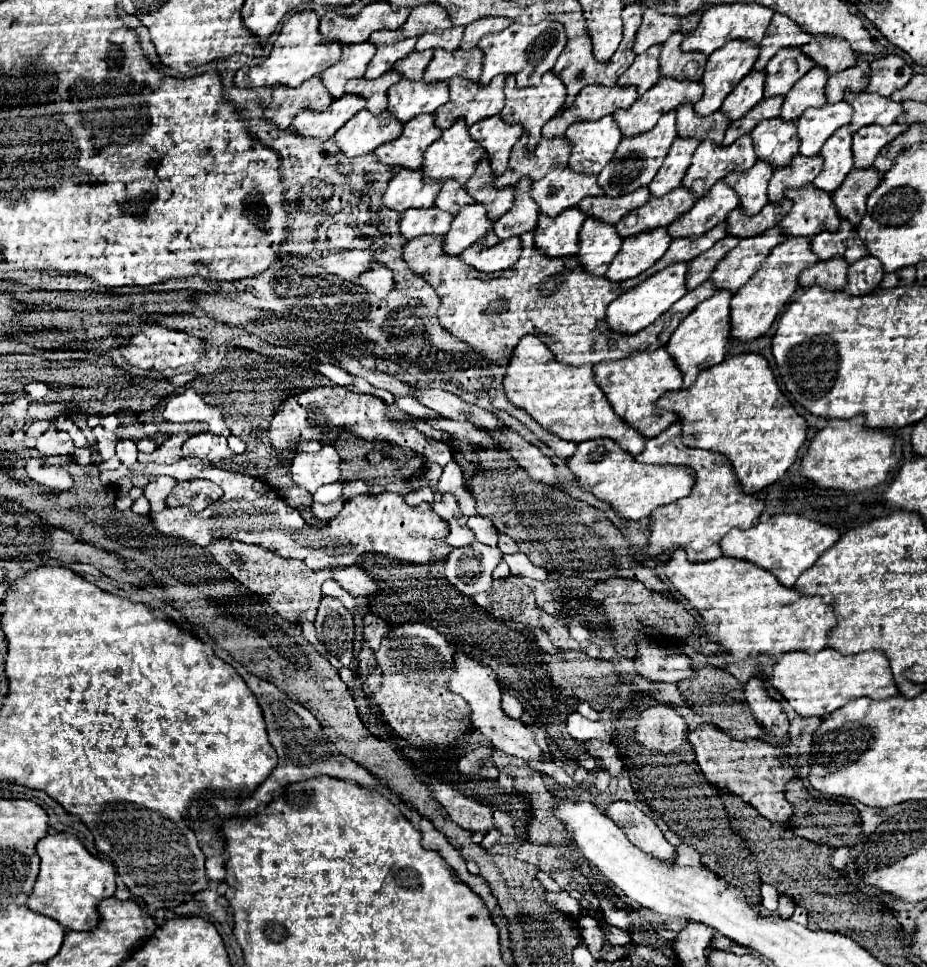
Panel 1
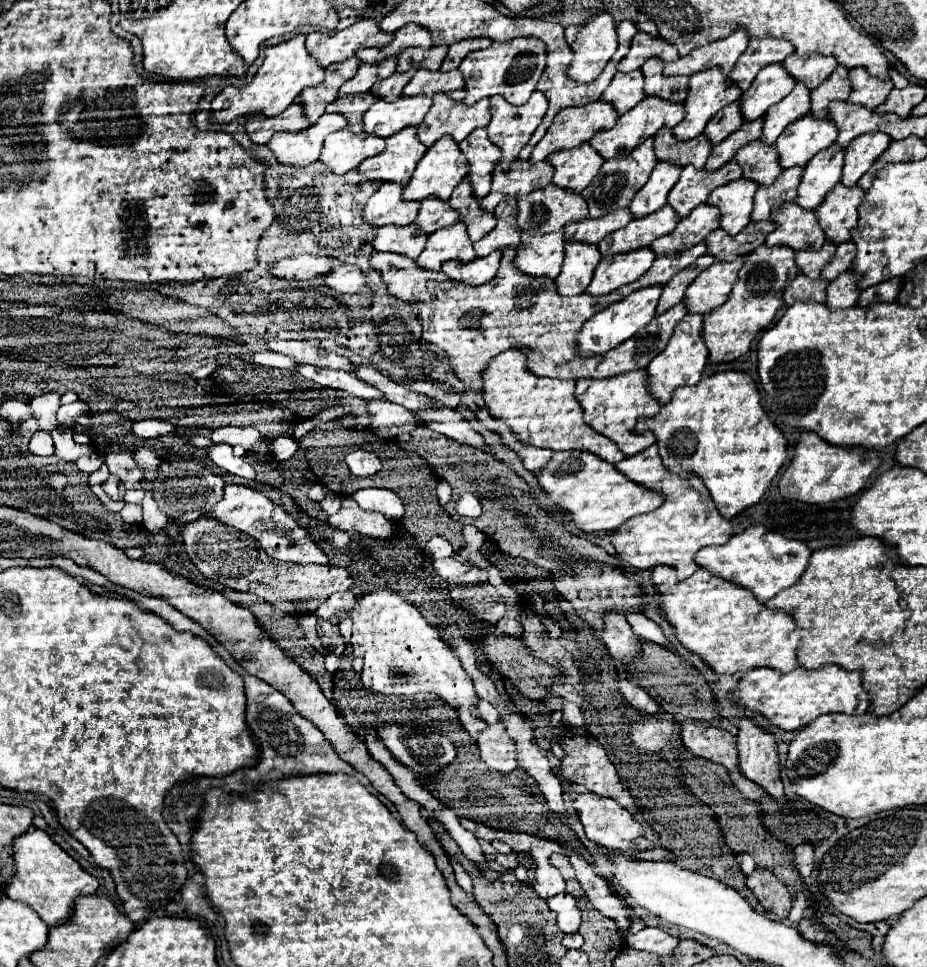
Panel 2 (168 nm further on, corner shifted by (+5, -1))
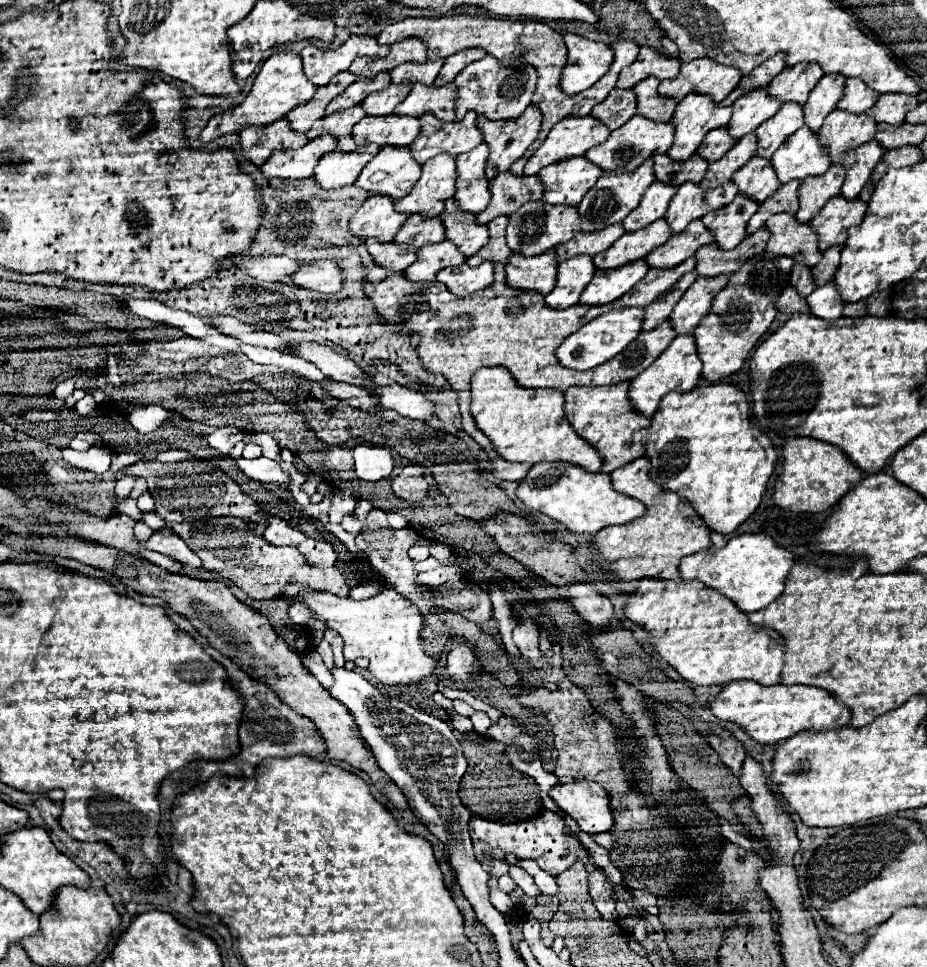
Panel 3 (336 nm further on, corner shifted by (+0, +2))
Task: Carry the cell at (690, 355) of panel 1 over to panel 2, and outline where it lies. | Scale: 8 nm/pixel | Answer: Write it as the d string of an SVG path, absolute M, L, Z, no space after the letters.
M687 313L675 327L667 347L649 363L647 367L647 373L649 373L649 379L651 379L651 393L655 399L659 399L661 403L667 403L675 391L675 387L679 385L695 385L701 381L703 377L703 369L707 365L707 359L709 359L709 349L703 341L703 319L705 315L703 313Z

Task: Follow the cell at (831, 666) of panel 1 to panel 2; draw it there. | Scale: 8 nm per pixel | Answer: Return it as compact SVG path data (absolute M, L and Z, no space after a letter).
M835 663L819 669L797 667L791 673L781 673L771 667L757 667L747 671L739 685L731 691L731 699L753 711L765 715L773 725L785 731L797 731L825 713L847 713L861 715L871 707L871 697L863 687L861 671L849 671Z

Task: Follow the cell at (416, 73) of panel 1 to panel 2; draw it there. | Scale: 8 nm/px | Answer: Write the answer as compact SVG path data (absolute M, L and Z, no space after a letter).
M409 69L409 71L405 71L405 73L393 73L393 75L385 77L385 79L379 79L379 81L371 87L371 91L373 91L375 95L379 95L379 97L385 97L385 99L399 99L401 93L403 93L403 87L409 83L409 79L411 79L413 75L415 75L413 69Z

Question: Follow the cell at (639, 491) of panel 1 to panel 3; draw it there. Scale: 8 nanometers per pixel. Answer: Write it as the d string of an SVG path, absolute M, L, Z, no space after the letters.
M542 462L534 464L528 474L520 480L516 488L516 496L532 510L546 514L556 520L568 532L576 534L594 534L612 524L626 524L646 508L638 504L638 500L630 500L630 496L622 496L614 492L610 484L610 476L602 472L582 472L582 468L574 468L574 464L558 464L558 462Z

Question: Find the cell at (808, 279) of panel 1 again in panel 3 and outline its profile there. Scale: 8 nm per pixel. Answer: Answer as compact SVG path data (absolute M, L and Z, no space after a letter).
M792 286L784 288L784 292L780 294L780 298L776 300L774 306L778 312L784 312L784 314L794 314L794 312L806 314L806 312L810 312L806 300L802 296L798 296L798 292Z

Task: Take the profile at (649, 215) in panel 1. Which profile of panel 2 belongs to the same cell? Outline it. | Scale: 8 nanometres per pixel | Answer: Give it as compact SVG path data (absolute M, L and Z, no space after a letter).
M665 205L659 211L653 211L641 219L633 219L627 223L627 227L621 227L619 231L613 231L599 243L599 251L603 255L621 253L621 251L633 251L639 247L651 245L657 237L671 233L679 223L677 213L673 207Z

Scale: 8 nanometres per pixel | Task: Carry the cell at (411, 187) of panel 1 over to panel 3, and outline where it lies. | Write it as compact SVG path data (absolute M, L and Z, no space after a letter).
M370 196L360 210L350 218L348 230L358 236L358 238L376 238L378 242L392 242L394 234L398 232L398 228L404 224L408 216L398 216L398 212L394 212L394 200L386 200L386 196Z

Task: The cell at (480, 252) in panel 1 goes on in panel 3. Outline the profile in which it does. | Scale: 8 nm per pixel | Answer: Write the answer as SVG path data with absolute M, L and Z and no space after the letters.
M460 264L454 268L444 268L436 276L452 294L466 298L478 290L484 290L494 280L494 264L480 264L478 268L470 268L468 264Z

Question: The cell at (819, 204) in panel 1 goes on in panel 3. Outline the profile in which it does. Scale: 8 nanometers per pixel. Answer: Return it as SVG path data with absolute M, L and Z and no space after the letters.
M774 214L766 220L766 230L770 230L766 252L788 256L808 268L818 264L822 252L818 250L818 236L810 224L798 224L792 214Z

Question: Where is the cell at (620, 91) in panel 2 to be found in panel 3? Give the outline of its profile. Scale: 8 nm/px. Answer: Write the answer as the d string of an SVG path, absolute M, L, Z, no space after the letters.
M614 88L610 92L610 96L602 104L594 106L592 114L602 124L606 124L608 130L618 130L622 124L626 124L626 120L630 120L636 114L634 92L632 90Z

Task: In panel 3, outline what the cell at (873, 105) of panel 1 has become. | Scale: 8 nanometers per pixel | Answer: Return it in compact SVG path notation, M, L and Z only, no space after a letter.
M836 108L818 130L818 140L826 148L830 162L840 164L850 150L874 140L874 132L876 120L872 116L850 114Z

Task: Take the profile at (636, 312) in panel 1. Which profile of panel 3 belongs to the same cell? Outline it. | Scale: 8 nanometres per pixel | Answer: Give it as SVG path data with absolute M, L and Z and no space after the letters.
M624 308L624 310L610 310L610 312L594 318L592 322L582 326L578 332L570 334L558 346L558 350L556 350L558 362L570 370L592 370L596 366L608 362L610 358L620 354L640 334L642 316L644 316L644 308Z

